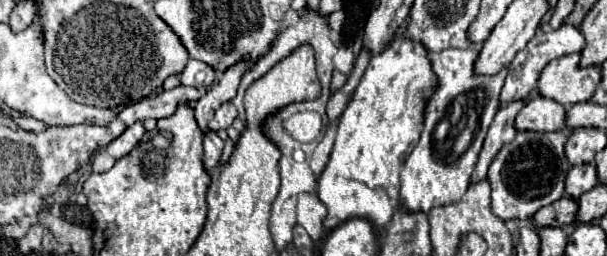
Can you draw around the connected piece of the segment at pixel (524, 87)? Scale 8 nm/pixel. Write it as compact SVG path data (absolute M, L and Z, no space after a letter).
M563 23L557 31L549 31L549 33L537 33L525 49L521 49L517 53L517 57L513 59L511 63L511 71L505 79L505 85L501 89L501 105L513 101L513 99L525 99L525 95L529 95L529 91L537 85L537 79L543 71L543 67L557 59L557 57L563 57L563 55L569 55L569 53L575 53L575 51L583 51L585 47L585 37L581 33L579 27L575 25L569 25L569 23Z

